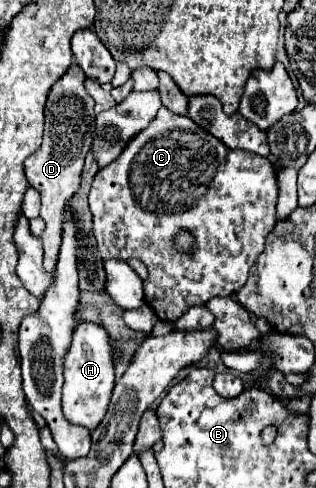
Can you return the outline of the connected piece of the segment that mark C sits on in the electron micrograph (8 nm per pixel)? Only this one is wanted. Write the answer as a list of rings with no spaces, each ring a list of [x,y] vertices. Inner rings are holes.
[[[161,107],[149,127],[125,145],[121,157],[97,171],[89,191],[93,235],[103,261],[129,261],[129,257],[135,257],[145,263],[149,269],[145,281],[147,305],[159,319],[175,321],[189,307],[203,305],[213,297],[229,297],[245,285],[251,267],[265,249],[267,233],[277,223],[277,193],[279,185],[275,169],[265,157],[241,149],[229,149],[189,117]],[[179,229],[189,229],[195,235],[195,253],[183,255],[175,251],[173,237]]]

